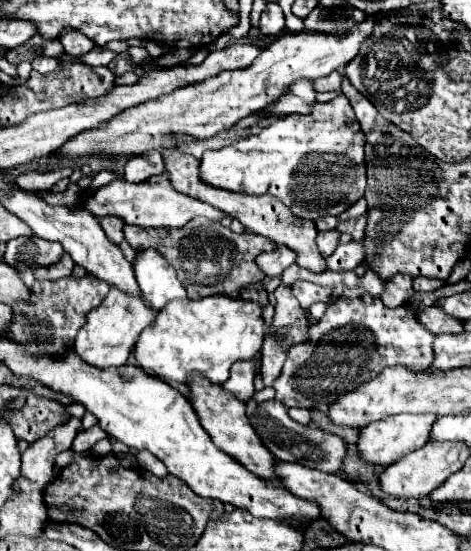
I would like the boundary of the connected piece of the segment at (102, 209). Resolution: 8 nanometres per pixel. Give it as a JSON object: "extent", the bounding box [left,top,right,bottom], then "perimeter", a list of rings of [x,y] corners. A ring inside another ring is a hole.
{"extent":[83,173,225,227],"perimeter":[[[163,173],[159,177],[151,177],[145,183],[129,183],[125,179],[115,179],[113,183],[101,187],[95,191],[95,195],[87,195],[83,199],[83,209],[93,213],[95,217],[107,217],[117,215],[127,225],[139,225],[139,227],[183,227],[187,221],[191,221],[197,215],[203,215],[213,221],[221,221],[225,217],[223,211],[213,209],[211,205],[205,205],[203,201],[197,201],[193,197],[185,197],[183,193],[177,193],[173,185],[169,185],[169,173]]]}

